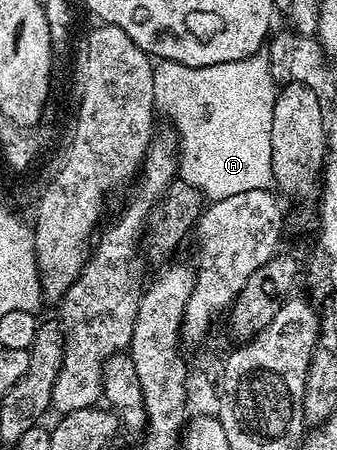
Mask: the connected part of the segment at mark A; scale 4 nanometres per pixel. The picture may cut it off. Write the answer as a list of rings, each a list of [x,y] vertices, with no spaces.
[[[251,55],[213,66],[186,66],[172,60],[159,60],[154,66],[155,110],[166,115],[178,131],[177,172],[179,178],[191,184],[209,199],[225,199],[253,189],[267,190],[272,178],[273,107],[278,89],[270,77],[267,64]]]

